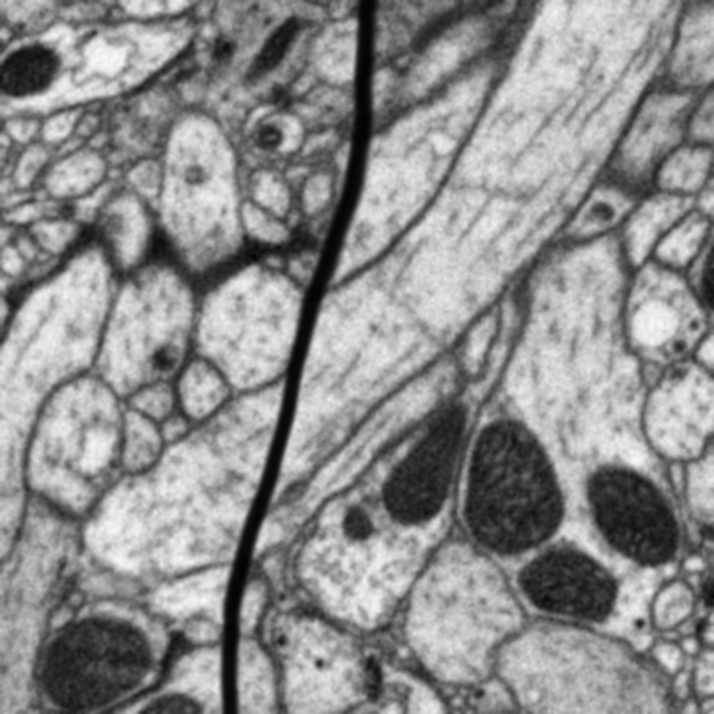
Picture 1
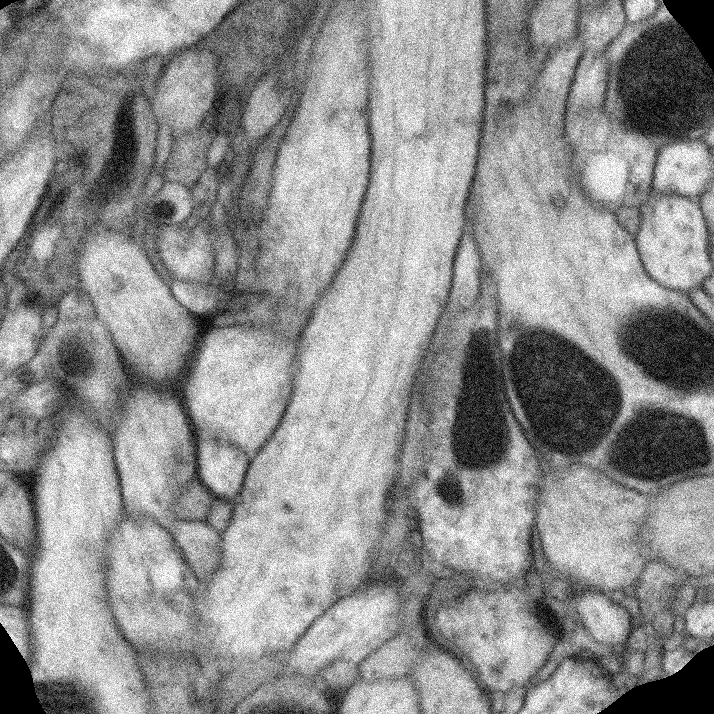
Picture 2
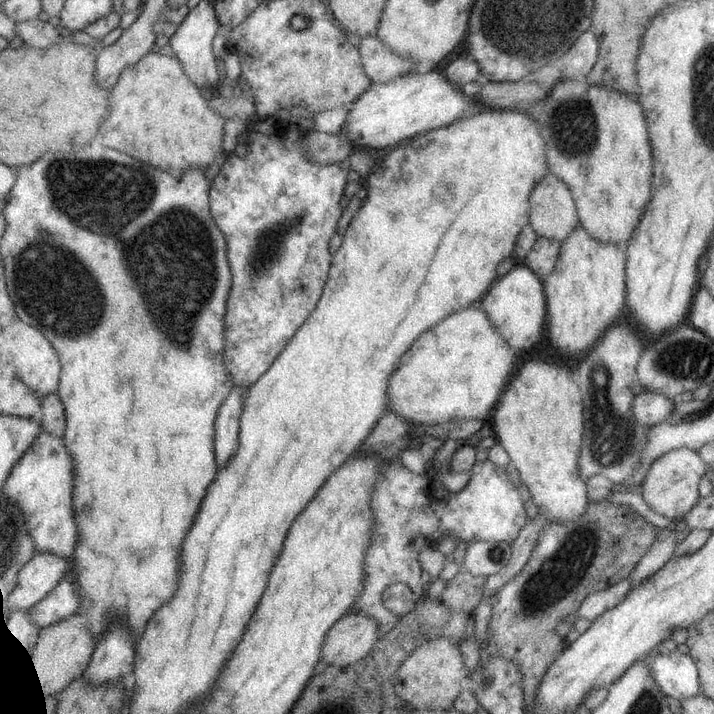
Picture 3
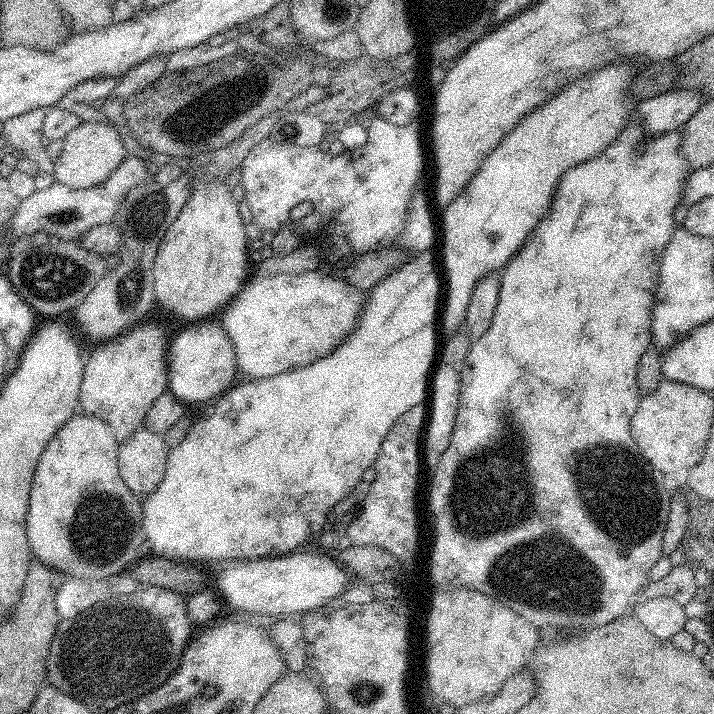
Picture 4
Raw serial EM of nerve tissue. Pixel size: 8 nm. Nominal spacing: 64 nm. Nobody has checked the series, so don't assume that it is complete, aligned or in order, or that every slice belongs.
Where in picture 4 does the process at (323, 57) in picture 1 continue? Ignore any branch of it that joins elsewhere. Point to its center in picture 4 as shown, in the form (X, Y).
(394, 22)

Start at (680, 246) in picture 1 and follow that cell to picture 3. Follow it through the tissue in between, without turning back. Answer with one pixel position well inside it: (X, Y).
(41, 573)

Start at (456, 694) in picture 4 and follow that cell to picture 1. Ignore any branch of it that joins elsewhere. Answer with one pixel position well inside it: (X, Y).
(460, 608)

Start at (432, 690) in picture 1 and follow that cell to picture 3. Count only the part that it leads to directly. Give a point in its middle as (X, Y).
(191, 44)

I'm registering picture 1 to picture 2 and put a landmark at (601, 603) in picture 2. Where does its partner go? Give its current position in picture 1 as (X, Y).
(430, 689)

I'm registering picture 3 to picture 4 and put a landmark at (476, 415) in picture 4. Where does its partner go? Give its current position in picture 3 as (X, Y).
(210, 334)

